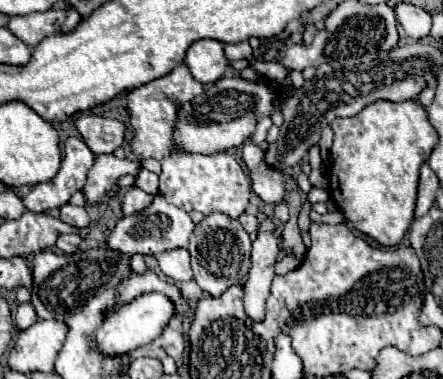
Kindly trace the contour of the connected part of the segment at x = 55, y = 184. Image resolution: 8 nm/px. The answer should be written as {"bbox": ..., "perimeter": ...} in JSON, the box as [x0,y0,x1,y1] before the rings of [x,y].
{"bbox":[23,138,93,212],"perimeter":[[[67,138],[63,160],[57,176],[45,184],[37,184],[23,200],[29,212],[49,212],[71,200],[73,192],[83,190],[85,176],[93,166],[93,152],[79,138]]]}

